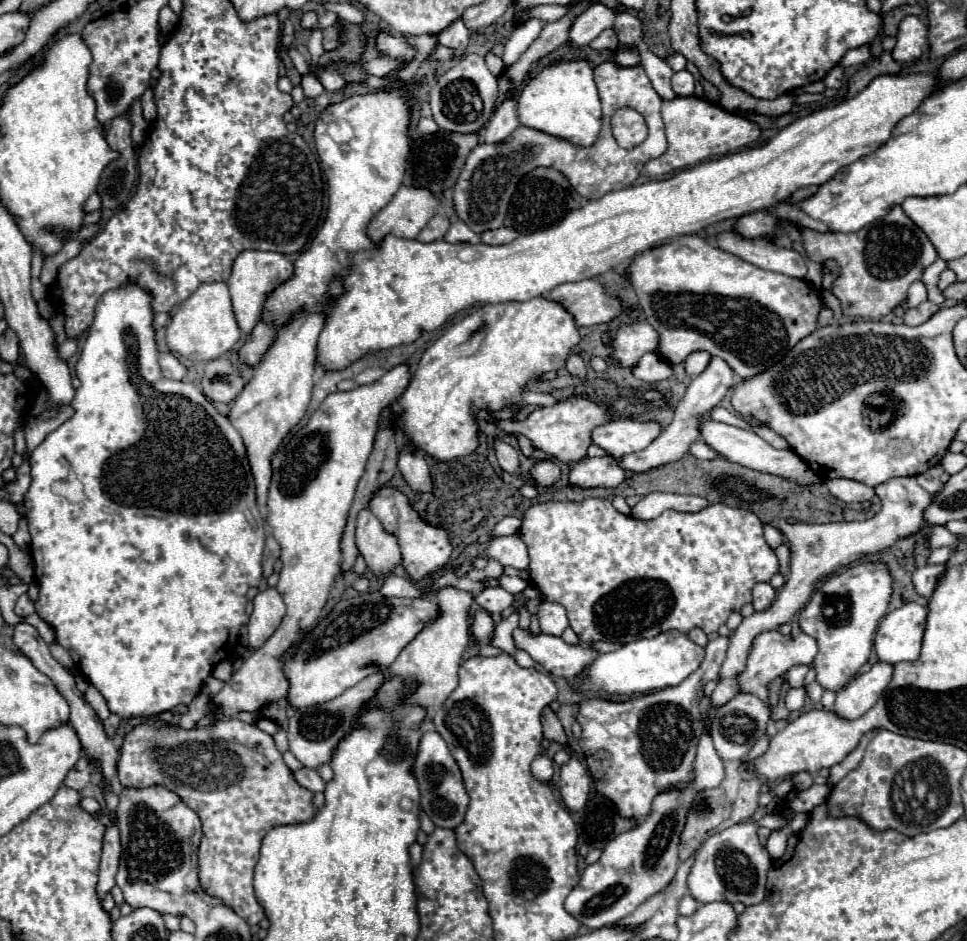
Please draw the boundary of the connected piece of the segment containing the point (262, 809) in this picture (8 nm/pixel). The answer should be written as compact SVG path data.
M149 717L139 727L133 727L121 745L121 757L117 761L119 781L123 787L149 787L153 783L165 783L175 791L183 803L187 803L203 823L203 839L199 845L199 879L209 895L225 901L239 917L249 925L257 925L265 919L265 909L253 891L253 869L259 859L259 849L265 835L279 825L307 823L317 813L313 805L313 791L301 787L293 771L285 765L283 755L277 751L271 735L263 733L255 725L247 725L239 719L219 719L201 729L179 729L163 725L157 717Z

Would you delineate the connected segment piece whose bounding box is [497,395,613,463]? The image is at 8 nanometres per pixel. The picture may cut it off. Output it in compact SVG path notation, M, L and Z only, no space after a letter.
M573 395L569 399L557 401L551 407L541 407L537 411L533 411L525 421L501 421L497 423L497 427L501 427L507 433L523 433L525 437L531 439L531 443L545 451L547 455L563 461L563 463L575 463L581 461L585 457L585 451L589 449L591 441L591 431L593 427L599 427L601 423L611 421L611 413L607 409L603 409L601 405L597 405L595 401L581 397L581 395Z

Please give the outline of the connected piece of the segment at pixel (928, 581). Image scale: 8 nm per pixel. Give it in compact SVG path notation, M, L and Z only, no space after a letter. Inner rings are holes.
M939 563L939 565L923 565L919 567L915 573L913 573L913 585L917 589L919 595L925 595L929 597L935 587L937 587L937 581L941 579L941 575L945 575L947 571L947 565L945 563Z

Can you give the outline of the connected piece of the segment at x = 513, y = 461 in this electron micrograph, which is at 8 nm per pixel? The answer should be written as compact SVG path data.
M495 439L495 451L497 451L497 459L499 459L503 471L515 473L519 469L519 459L517 459L517 453L515 453L515 449L511 445Z

